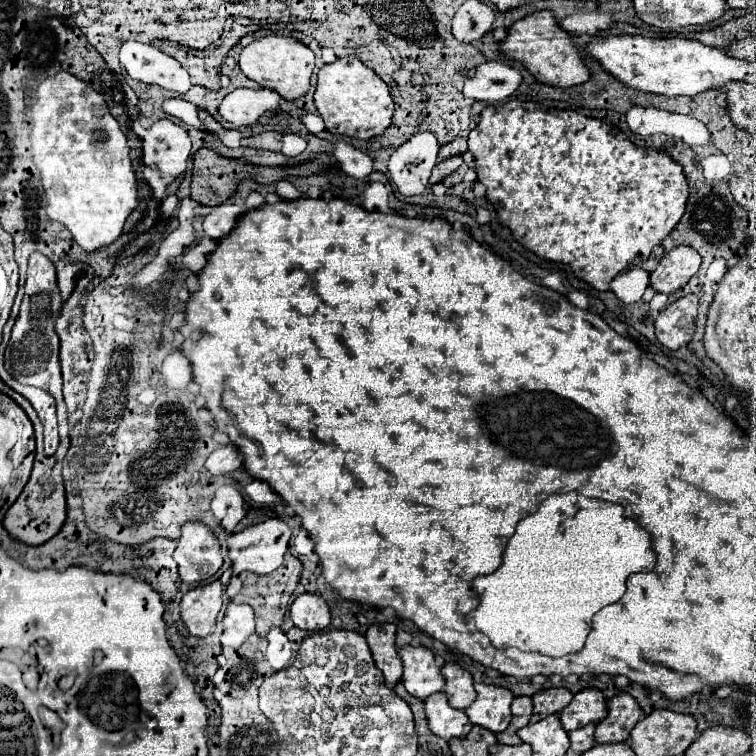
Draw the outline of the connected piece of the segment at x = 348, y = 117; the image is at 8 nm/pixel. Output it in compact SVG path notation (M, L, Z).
M343 57L319 69L319 81L315 91L315 107L325 121L325 129L333 135L345 135L351 139L367 141L381 135L393 117L393 99L385 81L357 57Z

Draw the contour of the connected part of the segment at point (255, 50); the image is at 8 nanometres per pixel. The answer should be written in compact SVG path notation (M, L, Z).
M269 35L269 37L255 39L241 51L239 67L249 79L257 81L261 87L277 91L285 101L295 101L309 91L311 71L315 67L315 55L305 43L293 37Z

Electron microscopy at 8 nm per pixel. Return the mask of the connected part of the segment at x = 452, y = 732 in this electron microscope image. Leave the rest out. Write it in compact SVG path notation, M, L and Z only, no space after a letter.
M435 693L425 699L425 715L431 733L445 741L453 737L465 737L473 727L465 711L449 707L445 693Z

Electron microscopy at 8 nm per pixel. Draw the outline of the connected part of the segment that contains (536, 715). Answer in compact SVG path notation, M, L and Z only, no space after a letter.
M543 689L533 695L533 715L531 723L537 723L539 719L559 713L567 703L573 699L571 691L567 689Z

